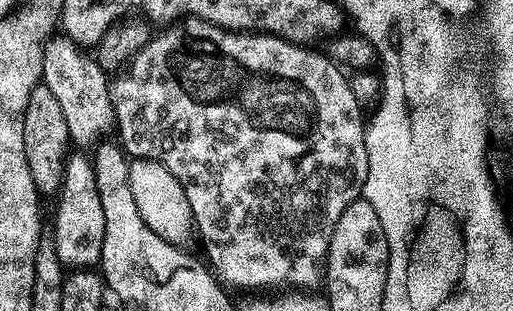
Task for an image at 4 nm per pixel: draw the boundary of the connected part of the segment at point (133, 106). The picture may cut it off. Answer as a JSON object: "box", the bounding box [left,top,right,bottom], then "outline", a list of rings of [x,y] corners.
{"box":[110,16,368,289],"outline":[[[195,16],[185,17],[163,27],[159,32],[162,33],[159,36],[157,33],[134,55],[125,71],[115,79],[119,80],[110,84],[115,125],[123,151],[133,159],[159,161],[186,187],[186,197],[193,212],[195,227],[205,239],[213,271],[225,285],[252,288],[278,284],[289,279],[295,282],[295,287],[317,289],[314,287],[319,287],[322,282],[322,267],[333,228],[345,208],[362,196],[362,187],[368,178],[364,111],[357,104],[350,89],[347,73],[329,55],[321,56],[313,47],[293,44],[279,36],[269,36],[266,32],[229,32],[227,28]]]}

